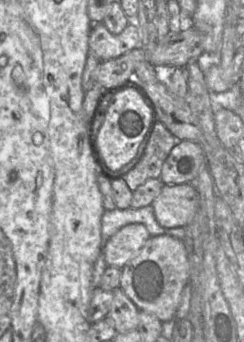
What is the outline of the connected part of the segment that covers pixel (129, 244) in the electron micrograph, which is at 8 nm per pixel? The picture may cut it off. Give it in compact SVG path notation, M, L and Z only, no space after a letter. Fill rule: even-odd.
M128 224L113 234L102 251L107 266L122 269L136 257L150 235L142 224Z

